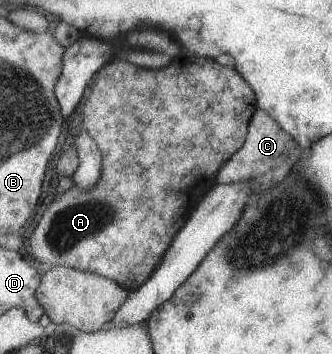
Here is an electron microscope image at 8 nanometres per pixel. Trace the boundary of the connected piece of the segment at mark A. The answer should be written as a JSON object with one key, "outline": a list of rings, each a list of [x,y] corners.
{"outline":[[[177,57],[177,59],[173,59],[173,63],[169,67],[163,67],[159,71],[149,71],[149,69],[139,69],[137,65],[133,65],[129,61],[115,58],[99,73],[99,79],[97,79],[97,85],[93,89],[93,95],[89,97],[89,101],[85,105],[85,123],[83,123],[83,130],[89,131],[89,135],[97,141],[97,145],[105,153],[103,155],[102,178],[91,189],[75,186],[65,191],[65,193],[61,193],[57,199],[51,202],[29,239],[29,255],[31,258],[51,266],[67,266],[112,279],[130,292],[139,289],[159,267],[159,263],[163,261],[165,253],[169,251],[169,247],[171,247],[171,243],[177,237],[177,233],[191,219],[195,206],[199,205],[199,201],[217,185],[216,176],[218,171],[226,163],[229,163],[233,156],[245,145],[250,123],[258,108],[256,91],[251,87],[250,83],[243,79],[243,75],[237,69],[223,67],[217,61],[213,61],[213,59],[209,59],[207,65],[205,63],[201,65],[201,61],[193,61],[191,63],[191,61],[181,61]]]}

